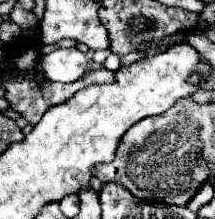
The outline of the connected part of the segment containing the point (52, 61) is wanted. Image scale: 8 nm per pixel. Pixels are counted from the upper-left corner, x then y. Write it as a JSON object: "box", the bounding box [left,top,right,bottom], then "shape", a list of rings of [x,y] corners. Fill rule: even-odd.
{"box":[40,47,88,83],"shape":[[[60,47],[44,55],[44,59],[40,61],[40,67],[46,79],[70,83],[84,77],[84,73],[88,71],[88,57],[76,47],[68,47],[68,49]]]}

